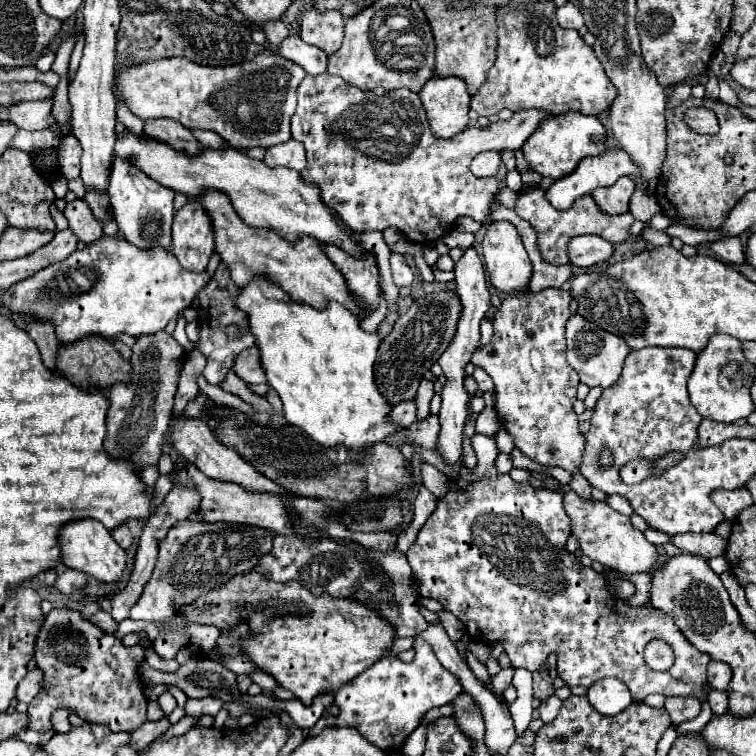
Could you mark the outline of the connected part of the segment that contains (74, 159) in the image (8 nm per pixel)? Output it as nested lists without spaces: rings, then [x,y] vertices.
[[[65,136],[57,148],[59,154],[59,170],[67,180],[79,178],[79,162],[81,162],[81,146],[75,136]]]

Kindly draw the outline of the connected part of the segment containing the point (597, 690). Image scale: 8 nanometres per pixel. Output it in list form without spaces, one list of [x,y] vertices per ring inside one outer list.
[[[603,678],[603,682],[597,682],[595,686],[591,686],[587,692],[587,698],[591,706],[603,716],[615,716],[633,702],[629,688],[615,678]]]

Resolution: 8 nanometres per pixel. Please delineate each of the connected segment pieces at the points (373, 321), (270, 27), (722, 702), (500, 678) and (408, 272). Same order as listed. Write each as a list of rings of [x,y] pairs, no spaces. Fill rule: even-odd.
[[[379,280],[379,290],[380,290],[380,303],[378,309],[363,320],[360,323],[361,328],[366,332],[373,333],[376,332],[380,323],[384,320],[386,316],[386,299],[385,292],[383,292],[383,288],[381,288],[381,280]]]
[[[267,22],[267,26],[261,26],[267,34],[267,40],[271,46],[279,46],[285,36],[289,36],[289,28],[285,22]]]
[[[711,690],[711,692],[709,692],[709,704],[711,704],[711,710],[713,710],[715,714],[725,714],[725,712],[727,712],[727,708],[729,708],[727,692]]]
[[[512,666],[502,669],[497,675],[492,677],[491,691],[497,696],[504,708],[509,709],[506,700],[500,699],[506,688],[511,685],[514,668]]]
[[[391,252],[391,270],[393,270],[393,282],[397,288],[409,286],[415,280],[411,266],[407,264],[405,256],[399,252]]]

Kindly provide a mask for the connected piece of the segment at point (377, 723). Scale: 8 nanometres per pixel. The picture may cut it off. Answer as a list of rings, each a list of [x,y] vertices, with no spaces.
[[[415,638],[415,658],[405,664],[397,656],[381,658],[375,666],[367,668],[351,686],[335,692],[333,704],[339,708],[335,726],[357,728],[371,744],[381,750],[399,750],[409,734],[421,724],[431,708],[453,702],[463,692],[459,680],[441,666],[435,652],[427,642]]]

